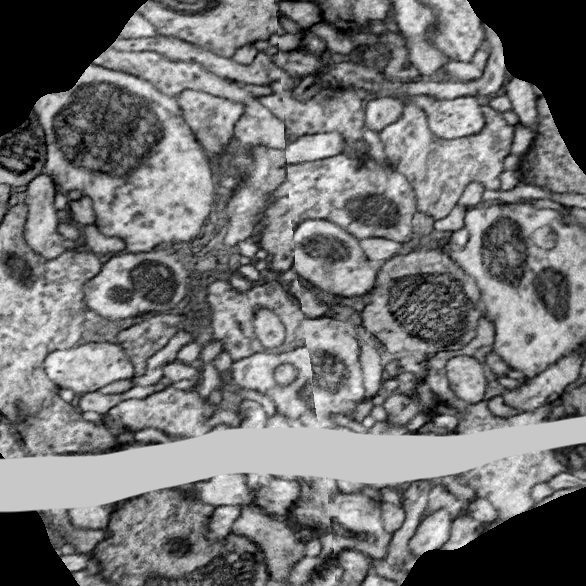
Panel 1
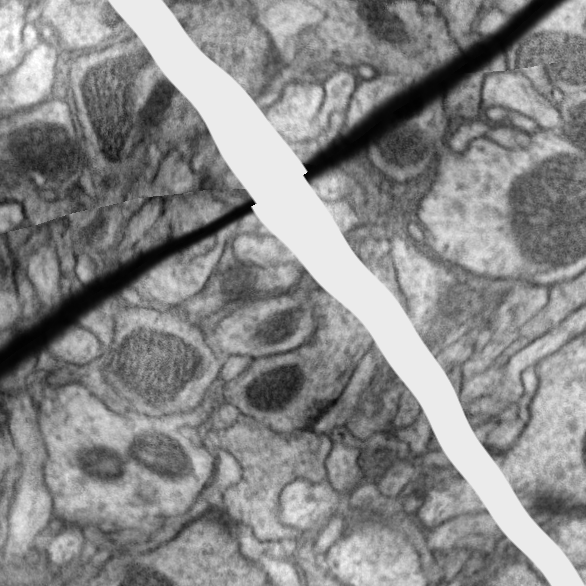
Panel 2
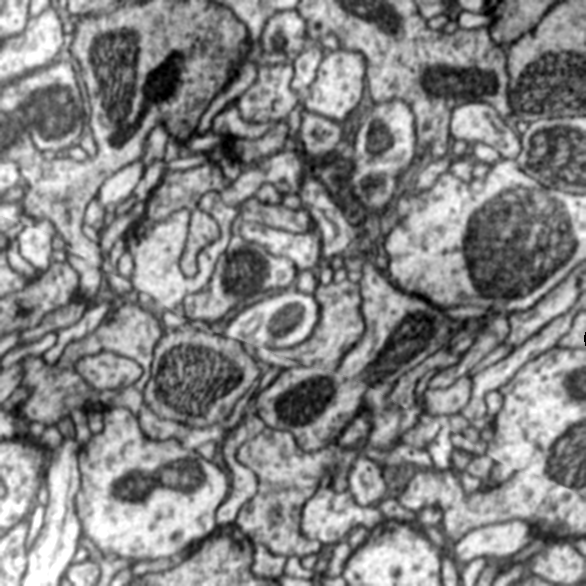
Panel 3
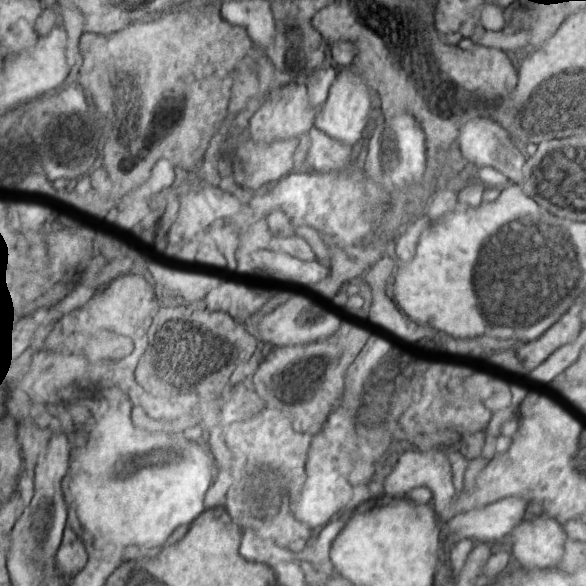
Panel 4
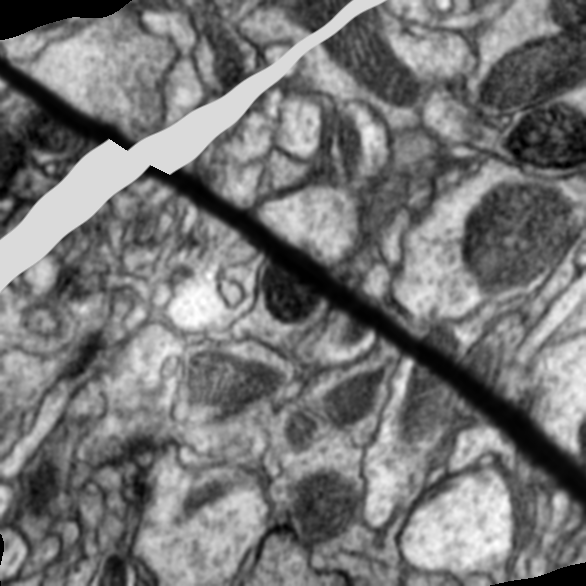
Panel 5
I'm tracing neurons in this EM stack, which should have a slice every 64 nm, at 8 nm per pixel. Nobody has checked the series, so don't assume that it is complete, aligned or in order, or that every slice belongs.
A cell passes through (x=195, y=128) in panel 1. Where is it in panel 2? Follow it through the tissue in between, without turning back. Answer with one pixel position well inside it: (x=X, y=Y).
(x=521, y=303)

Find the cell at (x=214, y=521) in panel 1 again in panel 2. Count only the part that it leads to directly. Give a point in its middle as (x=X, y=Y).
(x=153, y=158)

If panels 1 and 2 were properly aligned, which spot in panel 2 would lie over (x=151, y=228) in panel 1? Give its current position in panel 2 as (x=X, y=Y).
(x=455, y=181)

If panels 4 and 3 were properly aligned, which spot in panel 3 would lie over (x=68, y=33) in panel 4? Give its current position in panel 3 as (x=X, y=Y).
(x=57, y=14)

